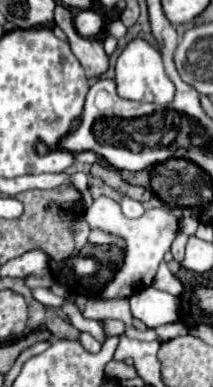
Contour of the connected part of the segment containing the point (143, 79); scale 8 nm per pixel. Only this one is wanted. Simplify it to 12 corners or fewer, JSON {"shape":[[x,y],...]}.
{"shape":[[131,40],[115,62],[117,94],[169,104],[175,84],[161,52]]}

